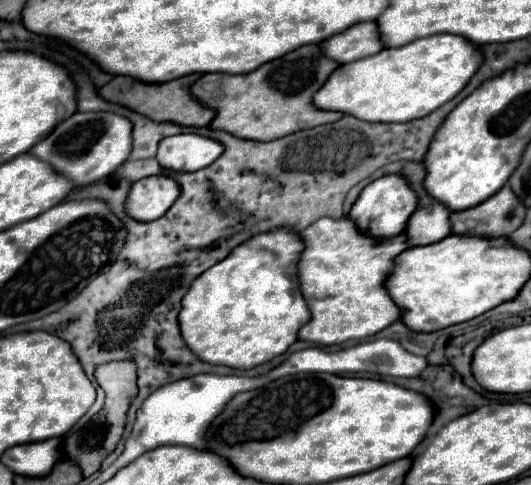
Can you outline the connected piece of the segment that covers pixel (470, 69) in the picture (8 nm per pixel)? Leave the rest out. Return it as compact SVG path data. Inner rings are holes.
M445 33L432 39L416 39L408 47L382 49L372 57L340 65L316 91L312 103L320 111L340 111L372 123L404 123L420 119L454 99L480 63L482 53L456 39L456 35Z

